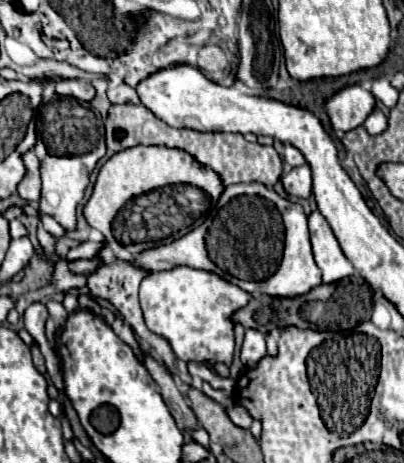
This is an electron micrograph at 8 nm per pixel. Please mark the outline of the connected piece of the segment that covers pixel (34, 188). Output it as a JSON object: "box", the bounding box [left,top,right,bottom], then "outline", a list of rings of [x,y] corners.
{"box":[17,151,41,203],"outline":[[[27,151],[23,155],[25,167],[27,167],[27,175],[23,177],[23,181],[17,187],[17,193],[21,195],[21,199],[25,199],[27,203],[35,203],[41,199],[41,163],[35,155],[35,151]]]}

